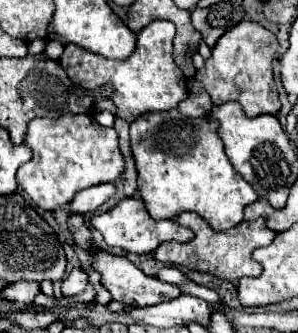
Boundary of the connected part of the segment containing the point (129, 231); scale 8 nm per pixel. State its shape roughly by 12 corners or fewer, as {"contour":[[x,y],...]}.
{"contour":[[137,197],[95,215],[111,247],[151,253],[163,241],[191,241],[177,221],[155,221]]}

